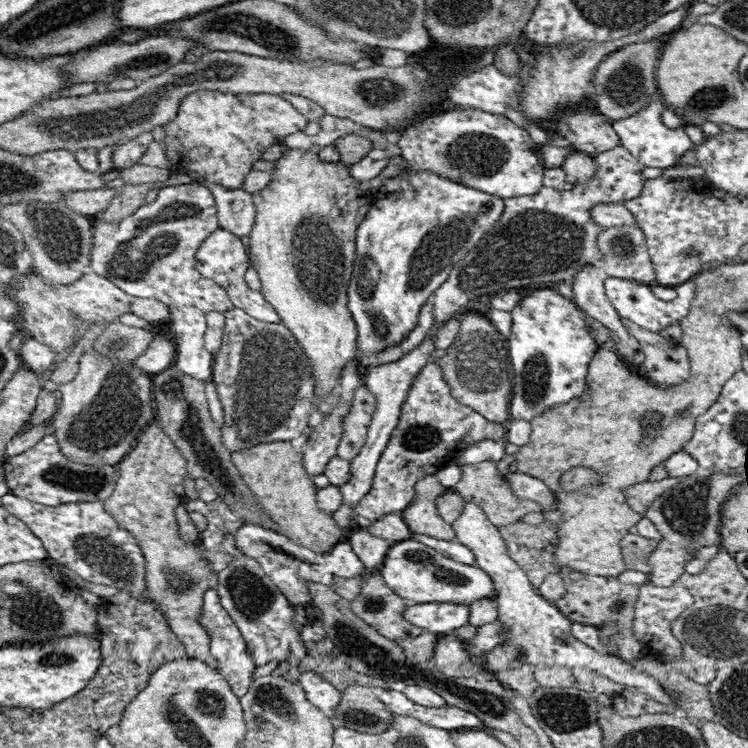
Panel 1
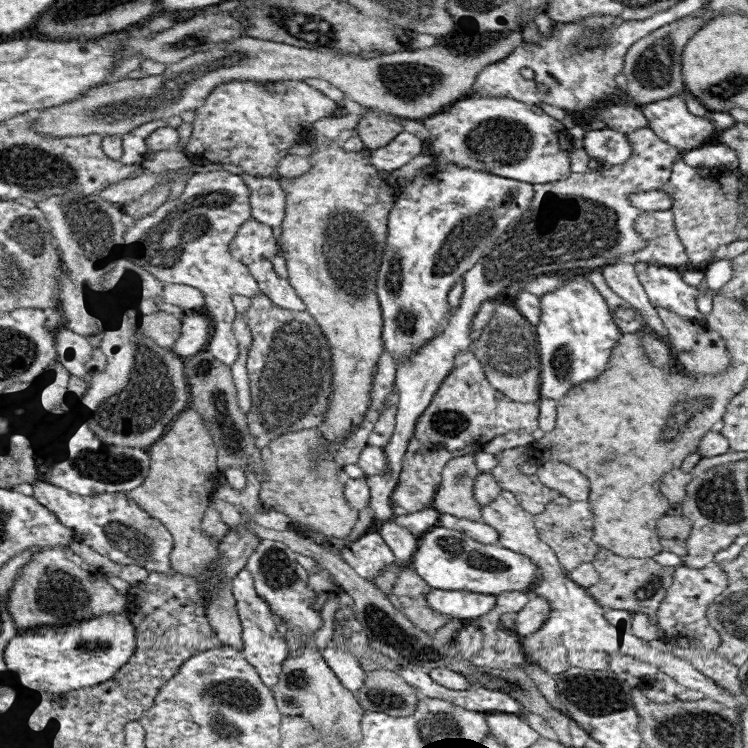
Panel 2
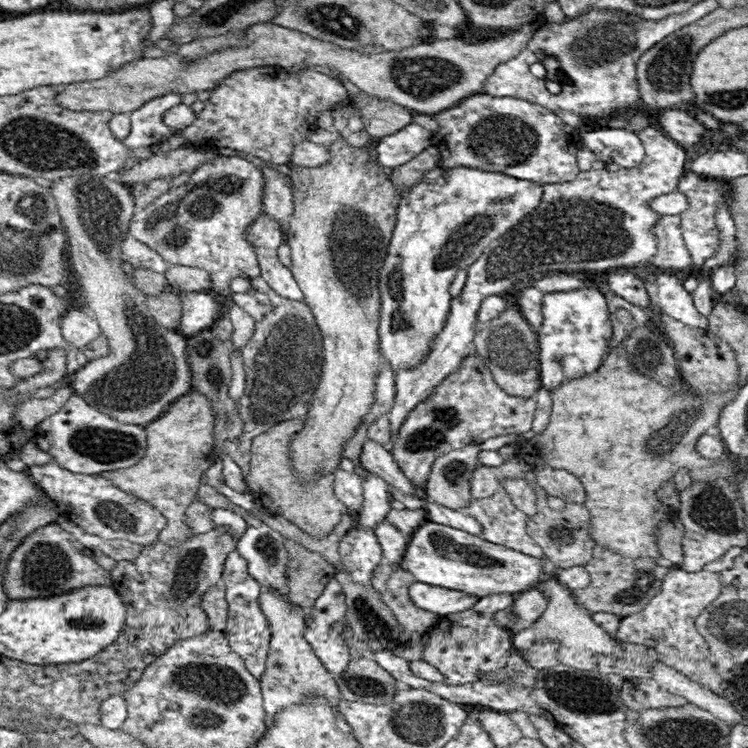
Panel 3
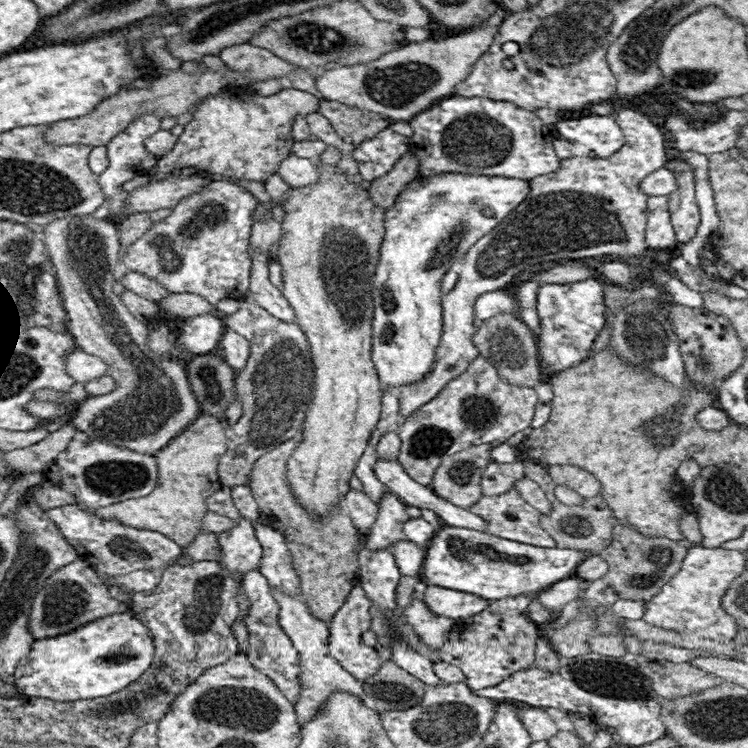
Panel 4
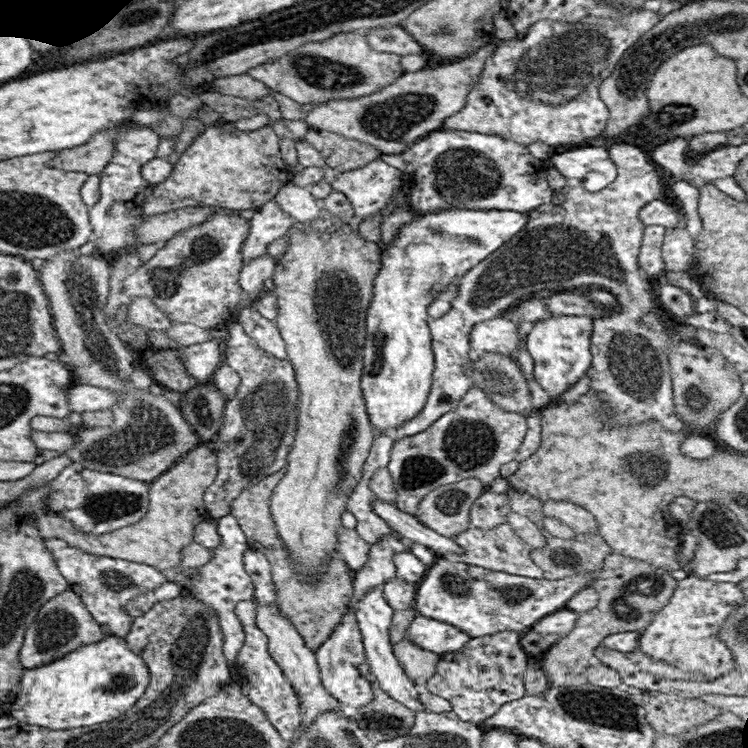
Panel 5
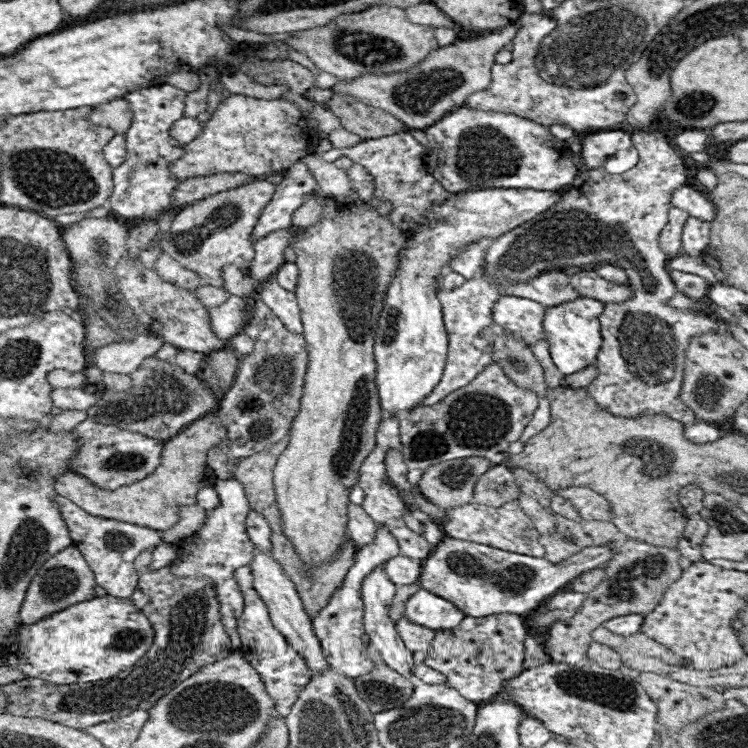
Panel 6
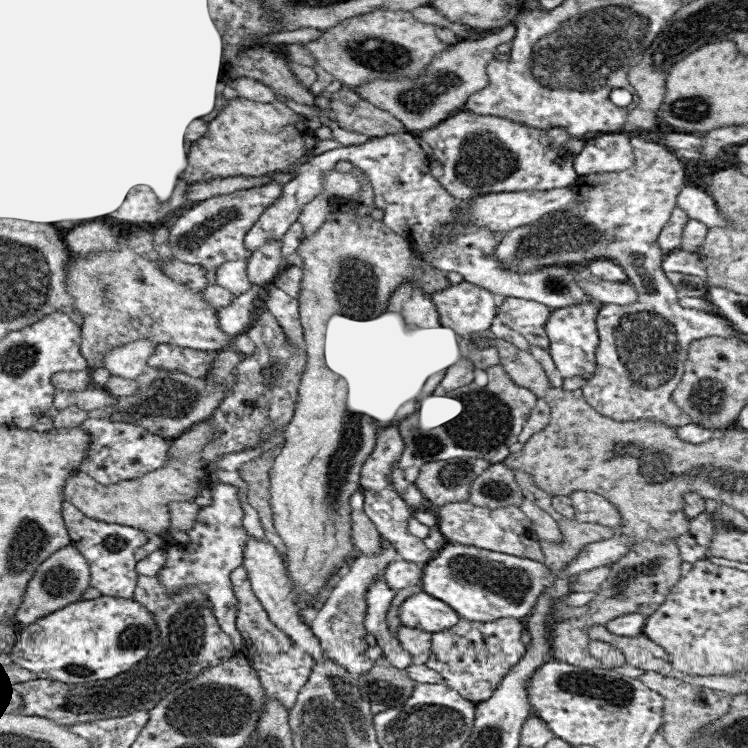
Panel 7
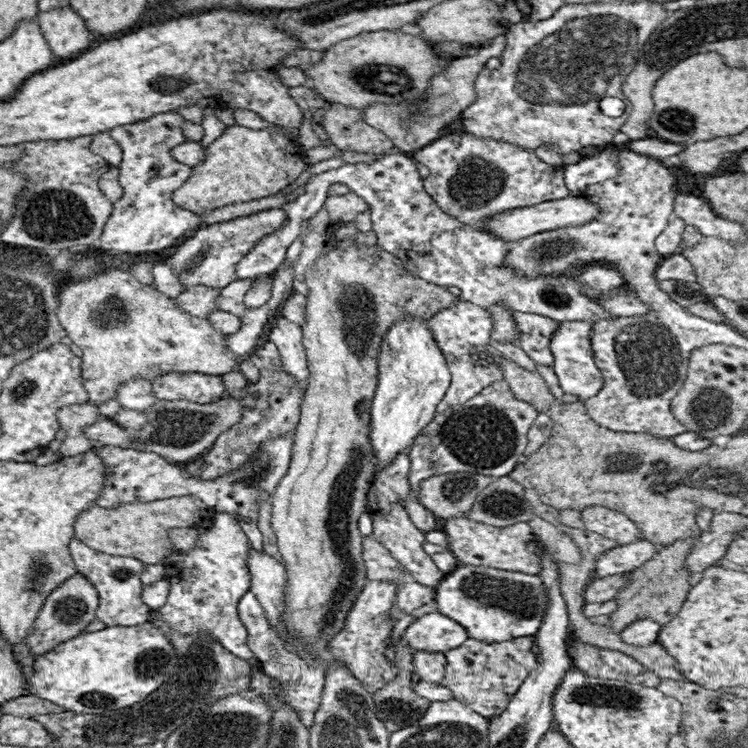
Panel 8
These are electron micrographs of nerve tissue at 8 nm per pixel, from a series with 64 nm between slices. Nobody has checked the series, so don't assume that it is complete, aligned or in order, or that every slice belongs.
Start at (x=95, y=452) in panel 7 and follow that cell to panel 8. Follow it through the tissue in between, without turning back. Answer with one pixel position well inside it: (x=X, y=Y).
(x=133, y=476)

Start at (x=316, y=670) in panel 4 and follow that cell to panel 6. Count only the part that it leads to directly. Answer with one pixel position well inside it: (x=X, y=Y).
(x=286, y=609)

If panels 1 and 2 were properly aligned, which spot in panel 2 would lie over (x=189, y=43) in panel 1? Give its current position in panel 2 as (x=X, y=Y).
(x=216, y=29)

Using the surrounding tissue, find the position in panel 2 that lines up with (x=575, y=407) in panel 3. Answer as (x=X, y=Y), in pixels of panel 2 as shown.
(x=579, y=407)

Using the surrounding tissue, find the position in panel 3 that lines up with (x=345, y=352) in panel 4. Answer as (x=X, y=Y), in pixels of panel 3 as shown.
(x=349, y=341)

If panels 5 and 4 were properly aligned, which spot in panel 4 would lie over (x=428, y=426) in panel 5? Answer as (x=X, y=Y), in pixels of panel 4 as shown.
(x=438, y=396)

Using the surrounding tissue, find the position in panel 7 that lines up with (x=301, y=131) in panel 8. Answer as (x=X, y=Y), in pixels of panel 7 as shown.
(x=309, y=109)

